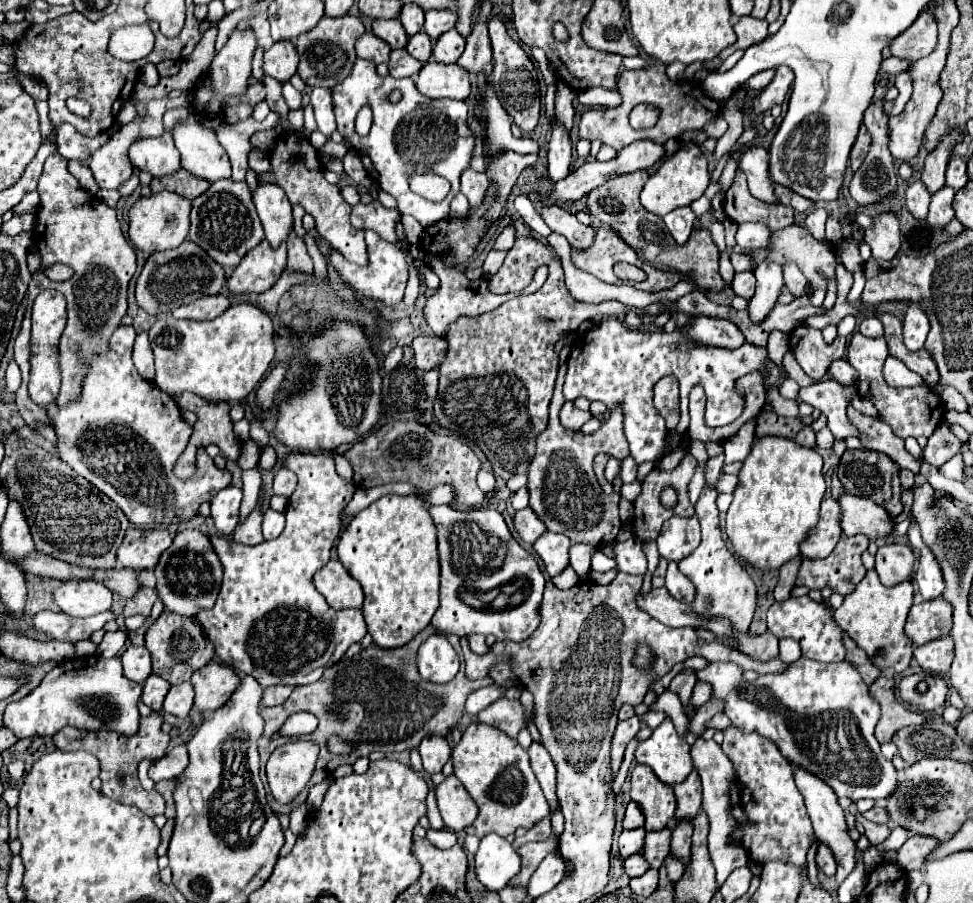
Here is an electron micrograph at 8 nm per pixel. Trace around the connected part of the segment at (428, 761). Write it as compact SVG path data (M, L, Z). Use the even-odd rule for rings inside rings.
M426 736L420 746L418 752L422 756L422 764L424 770L428 774L436 774L442 770L442 766L448 762L450 758L450 746L446 742L446 738L442 736Z

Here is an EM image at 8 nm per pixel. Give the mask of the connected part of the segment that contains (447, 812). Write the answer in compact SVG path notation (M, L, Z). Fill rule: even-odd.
M454 774L448 776L442 784L438 784L436 802L446 828L452 832L464 830L478 816L478 806Z

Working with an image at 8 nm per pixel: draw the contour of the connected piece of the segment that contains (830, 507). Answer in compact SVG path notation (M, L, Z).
M828 498L822 502L820 510L820 522L816 530L808 536L806 542L800 544L800 552L804 558L824 558L830 556L834 546L838 544L842 536L840 528L840 504L834 498Z

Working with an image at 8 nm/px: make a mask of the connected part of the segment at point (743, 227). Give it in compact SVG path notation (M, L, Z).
M750 222L750 224L740 224L736 232L736 244L738 246L754 246L754 248L764 248L768 246L770 240L770 230L764 224Z

